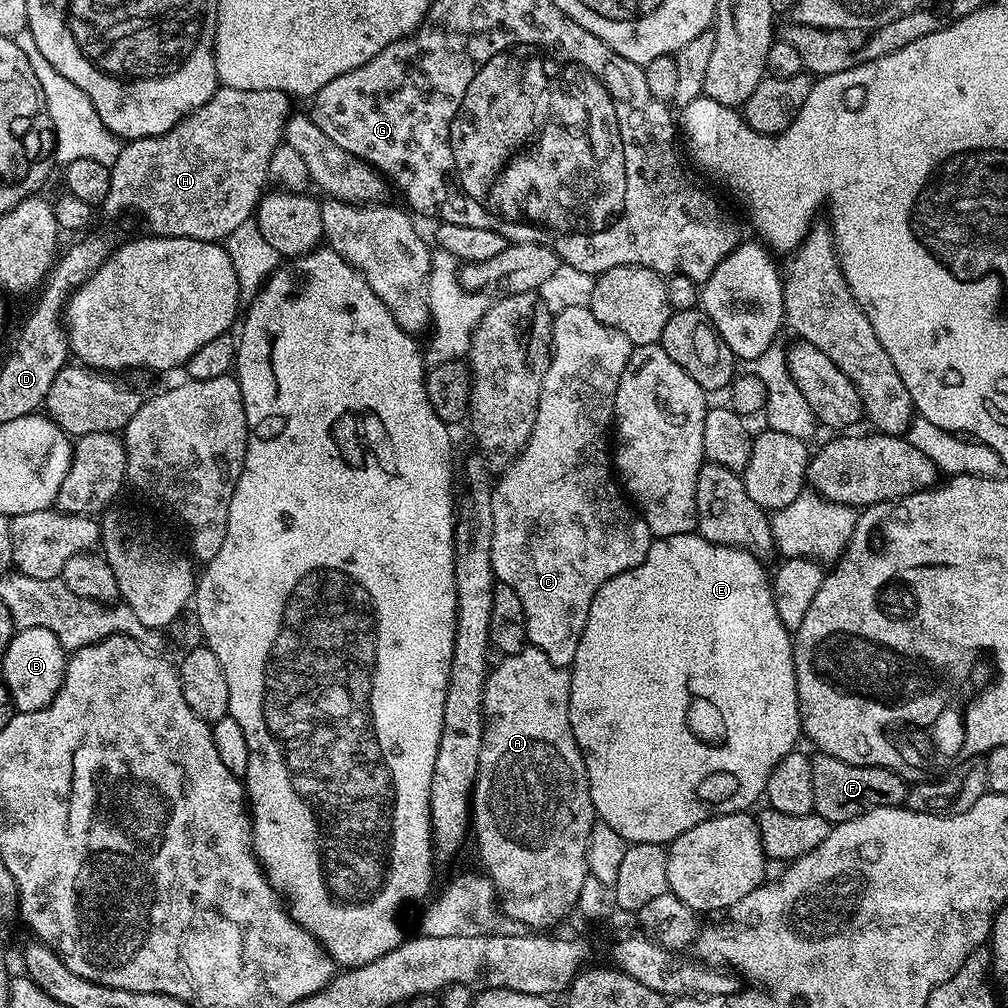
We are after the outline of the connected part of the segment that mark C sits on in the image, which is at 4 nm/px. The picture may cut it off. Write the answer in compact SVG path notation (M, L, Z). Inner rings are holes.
M569 306L566 310L555 313L552 317L552 361L546 370L546 378L542 378L542 394L538 398L538 414L534 418L534 430L530 434L530 438L526 442L524 449L516 455L516 459L499 473L500 481L495 481L492 489L492 517L494 518L494 530L492 531L492 568L496 571L496 579L501 584L510 586L514 590L514 594L518 594L518 599L522 601L522 610L526 610L526 630L528 631L528 643L533 648L542 650L542 654L546 654L546 658L550 658L550 662L554 662L554 666L559 668L571 669L574 662L574 654L578 654L578 642L582 638L582 630L586 626L586 618L590 614L590 602L594 602L594 594L598 594L598 590L610 578L614 578L618 574L622 574L631 568L637 568L641 562L646 558L646 554L650 550L652 541L654 539L652 531L646 526L646 522L641 518L640 513L636 511L635 507L626 499L625 493L622 491L621 485L618 483L617 477L614 475L614 460L610 455L610 440L604 435L609 435L610 429L614 424L614 417L612 411L614 410L614 398L618 390L618 382L622 378L622 370L626 370L626 362L632 353L633 344L630 338L626 338L626 334L622 334L622 330L614 330L614 326L606 326L602 322L598 322L598 318L594 318L592 309L589 307L583 308L582 306Z

